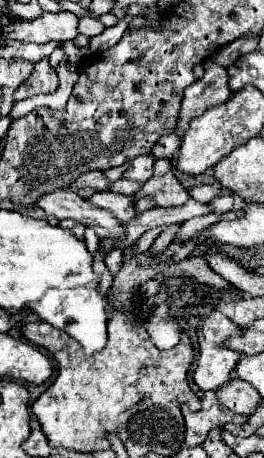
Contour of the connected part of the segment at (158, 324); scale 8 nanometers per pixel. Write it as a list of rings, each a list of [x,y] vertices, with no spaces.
[[[168,298],[162,302],[154,314],[150,314],[146,320],[148,322],[148,332],[152,336],[152,342],[158,348],[172,348],[178,344],[178,338],[181,336],[181,327],[175,320],[169,318],[169,301]]]

